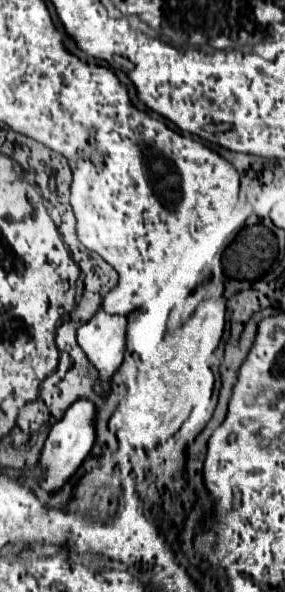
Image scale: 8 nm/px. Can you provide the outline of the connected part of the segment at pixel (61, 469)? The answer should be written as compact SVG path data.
M80 398L66 410L64 418L52 426L48 440L42 448L40 464L46 468L46 478L42 482L42 488L48 492L60 488L76 472L82 460L90 454L94 444L96 444L96 404L88 398Z

